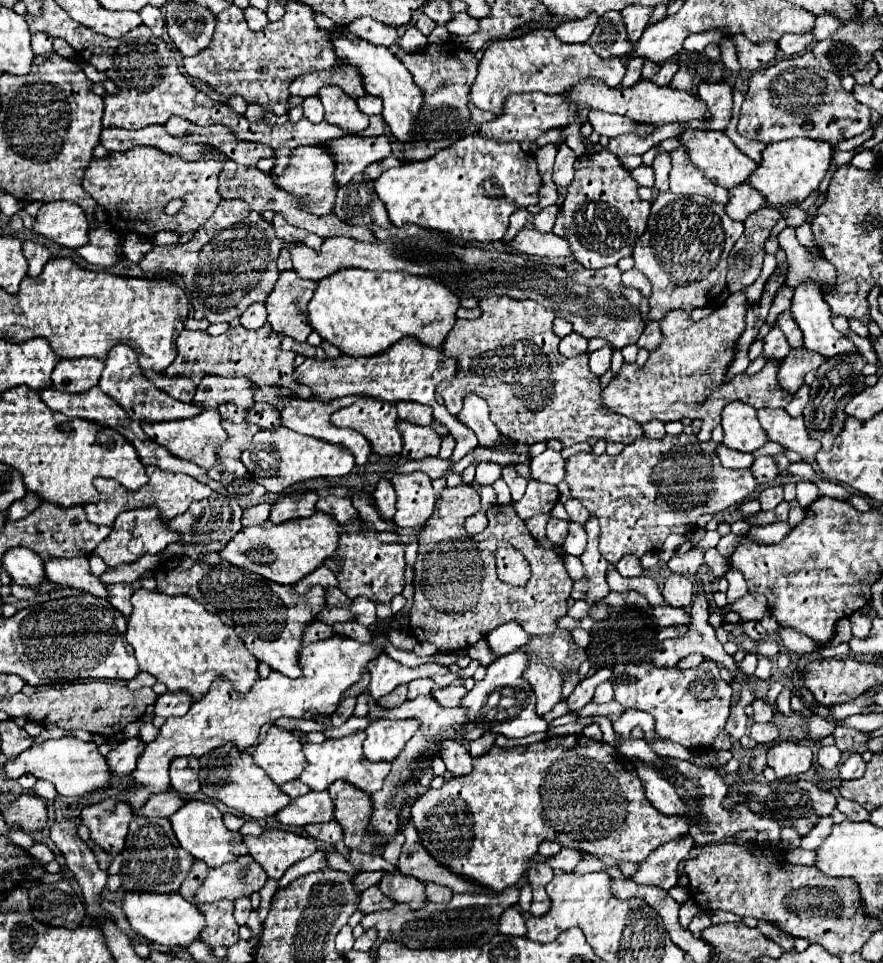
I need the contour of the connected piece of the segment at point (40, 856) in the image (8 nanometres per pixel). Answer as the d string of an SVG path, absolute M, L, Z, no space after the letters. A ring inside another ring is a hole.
M42 843L32 845L30 849L26 849L26 853L30 853L34 859L38 859L38 861L42 861L42 863L50 863L50 861L54 861L54 859L56 859L56 857L54 857L54 853L52 853L46 845L42 845Z

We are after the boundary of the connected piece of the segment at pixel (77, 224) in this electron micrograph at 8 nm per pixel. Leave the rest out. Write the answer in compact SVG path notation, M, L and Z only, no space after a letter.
M52 201L40 207L32 229L64 247L76 249L88 243L90 223L78 205L68 201Z

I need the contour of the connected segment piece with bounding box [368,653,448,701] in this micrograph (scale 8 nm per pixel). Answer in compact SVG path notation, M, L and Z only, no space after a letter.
M382 653L380 657L376 657L376 661L368 663L368 673L370 673L368 691L378 701L380 697L394 691L398 685L406 685L418 677L432 677L438 673L444 675L444 673L448 673L448 669L440 667L436 663L426 663L420 667L406 667L406 665L400 665L398 661L394 661L392 657L388 657L386 653Z

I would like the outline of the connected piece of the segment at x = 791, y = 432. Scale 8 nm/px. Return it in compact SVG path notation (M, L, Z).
M760 409L758 419L770 441L780 443L806 459L820 451L820 443L810 439L802 417L788 417L784 409Z

